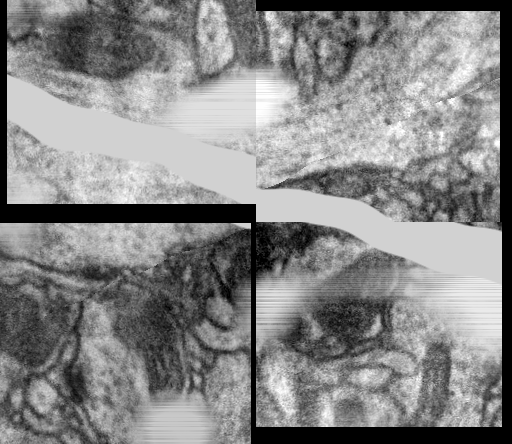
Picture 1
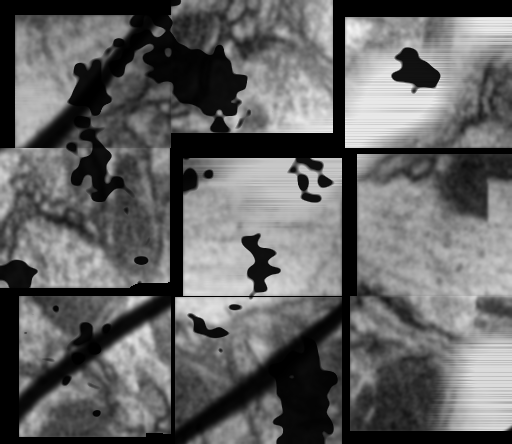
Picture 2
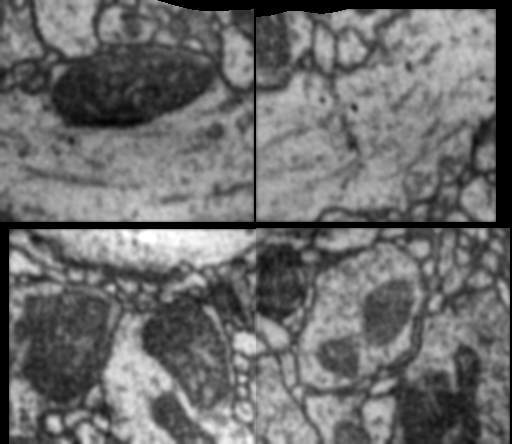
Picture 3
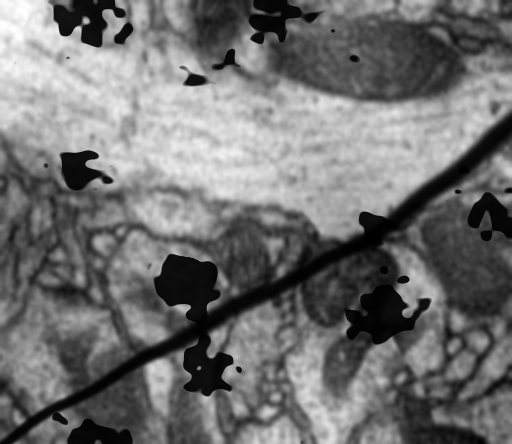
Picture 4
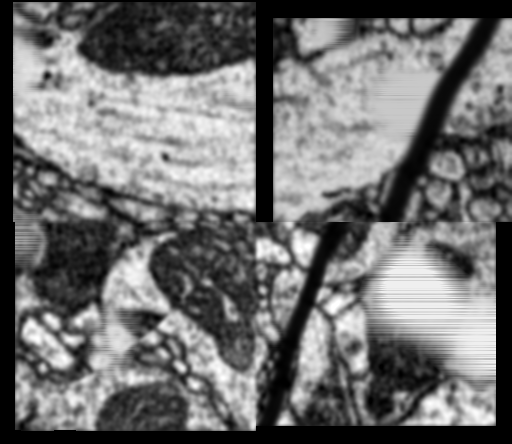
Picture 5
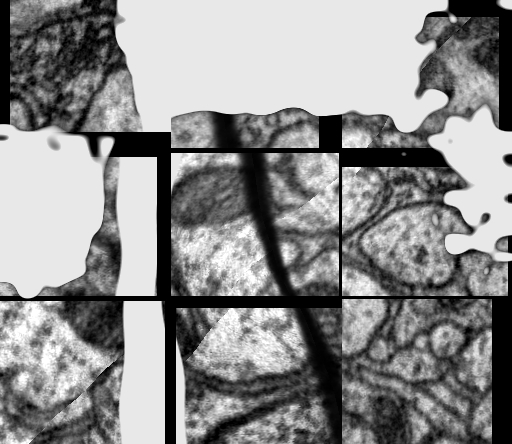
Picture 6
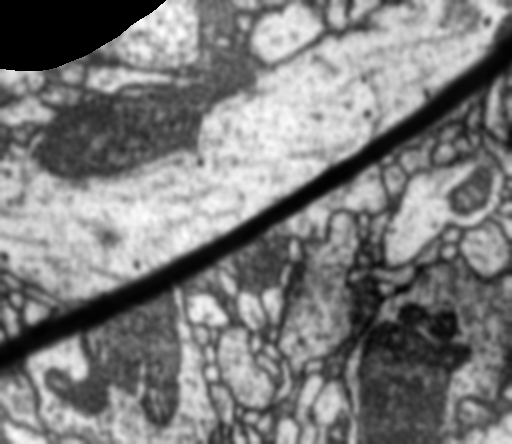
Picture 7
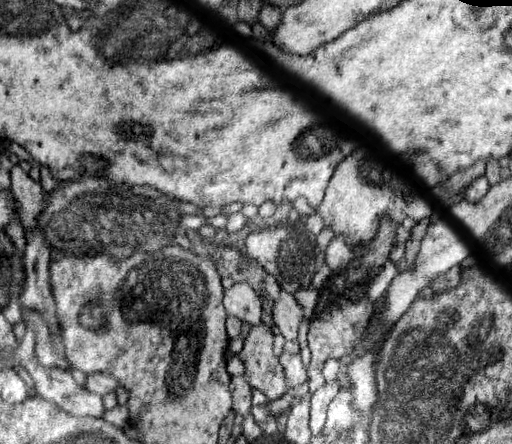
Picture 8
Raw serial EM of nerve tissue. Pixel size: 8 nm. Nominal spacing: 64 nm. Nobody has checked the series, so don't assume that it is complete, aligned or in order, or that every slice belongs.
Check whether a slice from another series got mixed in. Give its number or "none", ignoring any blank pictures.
6

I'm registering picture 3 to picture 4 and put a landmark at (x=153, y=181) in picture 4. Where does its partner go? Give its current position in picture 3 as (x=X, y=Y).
(x=343, y=201)

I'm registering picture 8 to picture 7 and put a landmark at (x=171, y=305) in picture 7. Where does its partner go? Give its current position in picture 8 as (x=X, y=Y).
(x=208, y=293)

